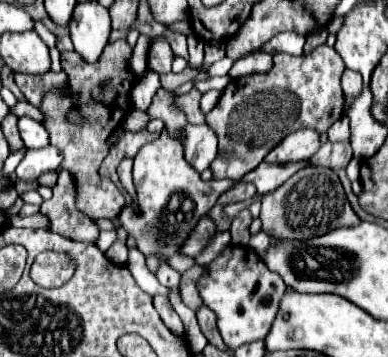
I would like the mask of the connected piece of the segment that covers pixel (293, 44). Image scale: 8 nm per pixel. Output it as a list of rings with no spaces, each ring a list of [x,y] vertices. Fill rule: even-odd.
[[[279,33],[275,35],[269,43],[265,43],[261,49],[275,53],[293,53],[293,55],[303,55],[303,47],[305,47],[305,35],[299,33]]]

